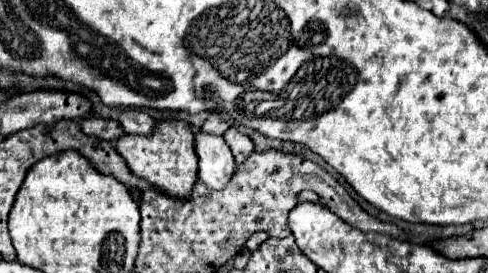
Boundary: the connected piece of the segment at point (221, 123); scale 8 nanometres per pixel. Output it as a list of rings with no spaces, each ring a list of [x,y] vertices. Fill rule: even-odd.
[[[213,112],[213,114],[209,114],[209,118],[203,122],[203,126],[201,126],[201,130],[205,130],[207,134],[215,134],[215,136],[223,136],[225,134],[225,130],[229,128],[231,124],[229,124],[229,120],[225,118],[225,116],[221,116],[221,114],[217,114],[217,112]]]

